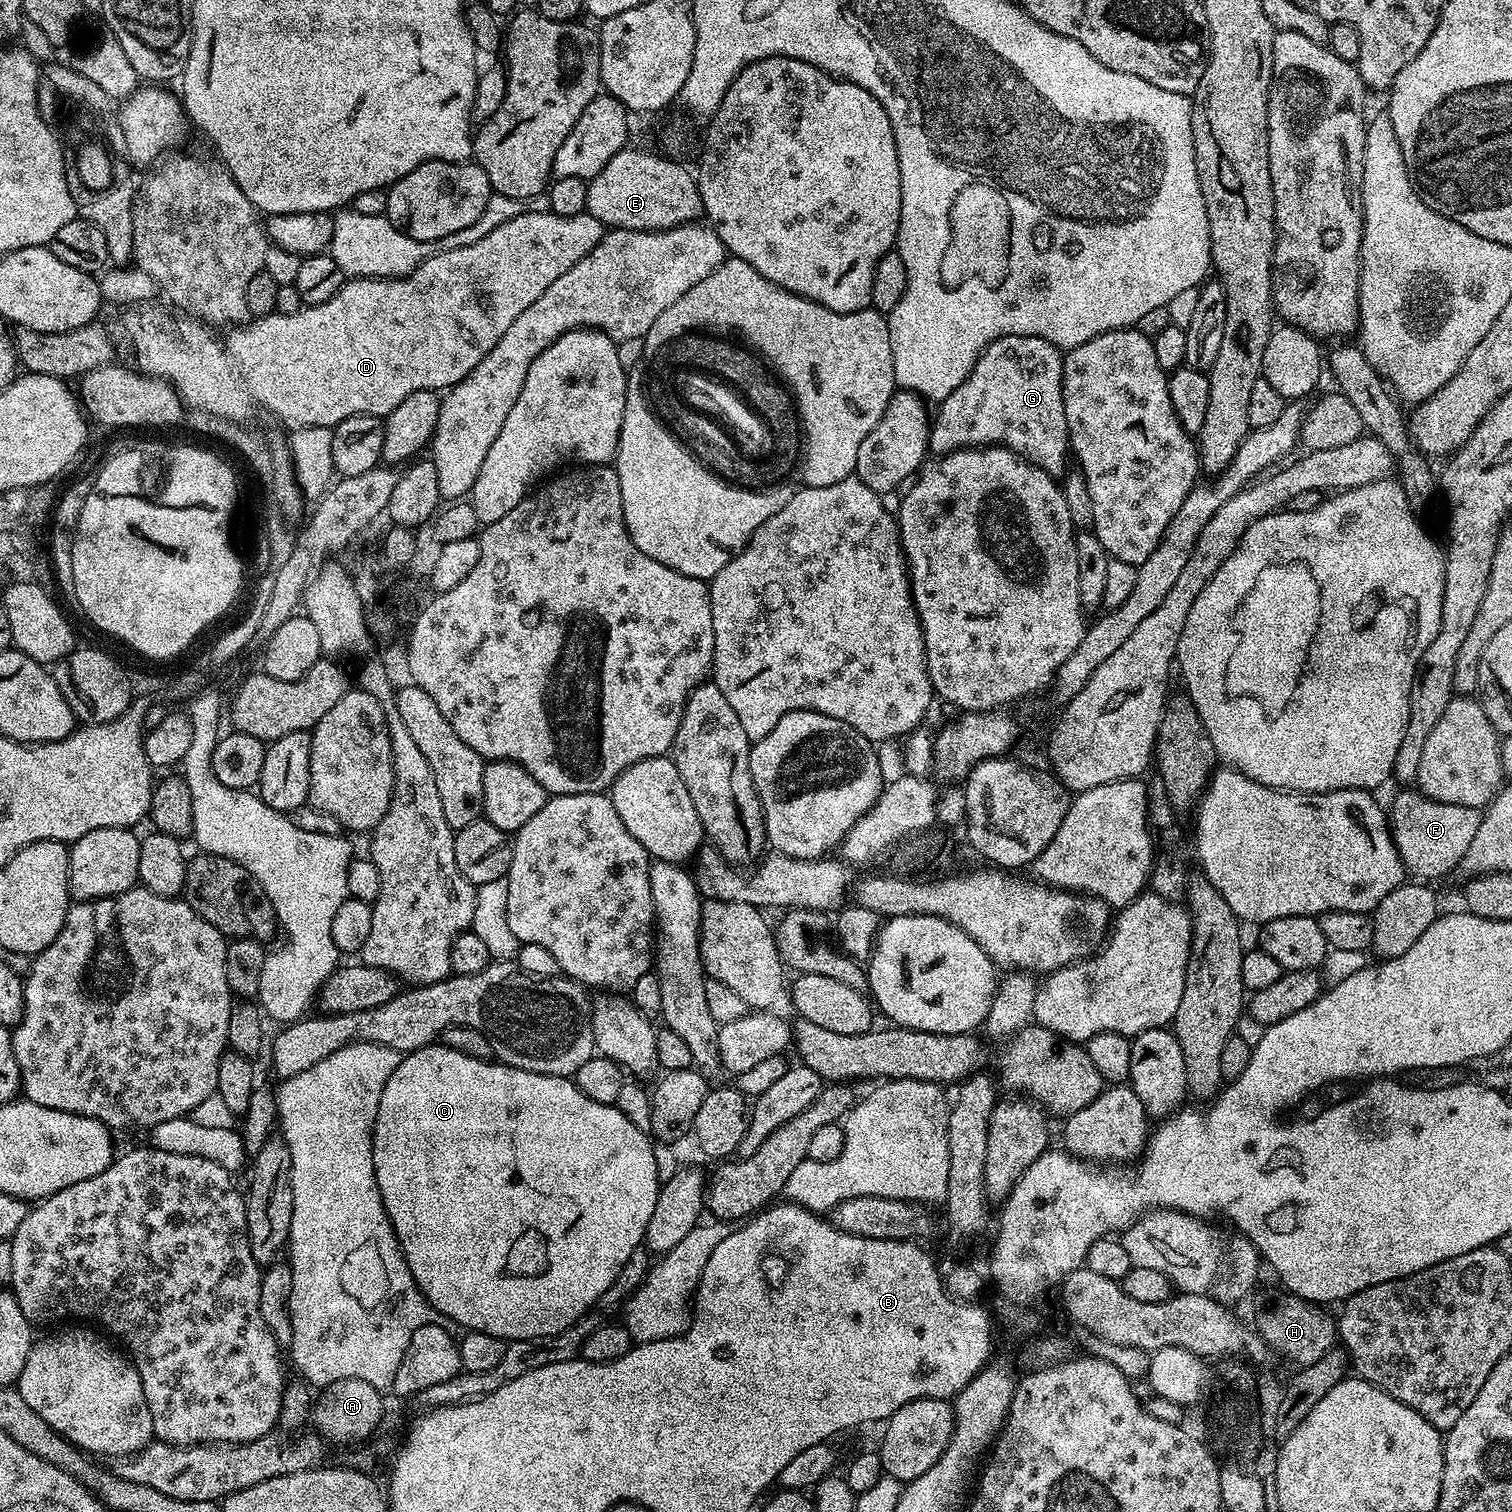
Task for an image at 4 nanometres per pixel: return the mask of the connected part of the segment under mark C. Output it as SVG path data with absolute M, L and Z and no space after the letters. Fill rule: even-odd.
M437 1042L407 1053L394 1074L390 1074L386 1090L382 1090L382 1102L378 1102L376 1125L372 1127L372 1157L384 1209L406 1258L406 1266L410 1266L410 1274L424 1299L431 1308L441 1312L445 1321L461 1324L461 1329L494 1334L500 1340L511 1342L558 1334L583 1320L599 1305L602 1294L618 1278L630 1254L644 1244L646 1226L650 1214L654 1214L654 1202L658 1202L661 1186L654 1140L650 1136L634 1126L615 1104L586 1098L567 1076L547 1076L492 1060L470 1058Z

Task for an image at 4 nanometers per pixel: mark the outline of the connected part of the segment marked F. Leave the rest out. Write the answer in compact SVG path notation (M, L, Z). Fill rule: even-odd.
M1400 790L1392 800L1392 809L1389 807L1386 815L1392 841L1405 869L1411 875L1413 872L1416 875L1413 877L1421 881L1433 882L1459 865L1470 842L1474 842L1474 834L1478 834L1482 812L1479 808L1432 800L1419 790Z

